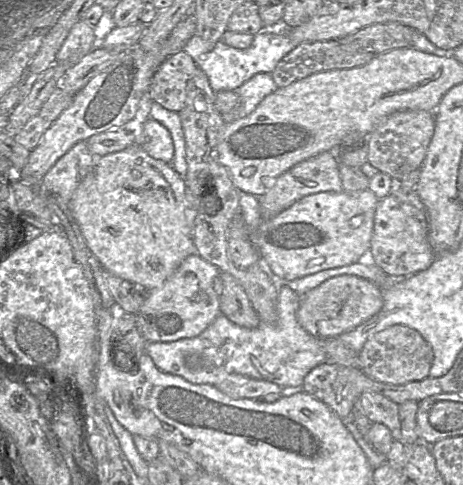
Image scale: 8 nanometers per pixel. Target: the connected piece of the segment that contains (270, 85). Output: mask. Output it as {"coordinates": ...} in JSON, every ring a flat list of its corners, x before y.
{"coordinates":[[271,73,255,74,236,90,240,104,233,112,223,116,224,121,230,123,250,115,256,106,277,88,278,86,274,83]]}

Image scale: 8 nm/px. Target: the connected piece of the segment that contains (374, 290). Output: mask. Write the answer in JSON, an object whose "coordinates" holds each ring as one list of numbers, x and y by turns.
{"coordinates":[[341,275,326,280,300,297,297,321,311,336,331,339,369,320,382,306,383,296,380,287,367,279]]}

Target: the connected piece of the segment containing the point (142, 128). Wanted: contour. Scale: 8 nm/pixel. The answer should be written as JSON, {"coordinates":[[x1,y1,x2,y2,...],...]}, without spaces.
{"coordinates":[[148,118,139,125,138,145,152,158,172,164,173,140,169,130,160,122]]}

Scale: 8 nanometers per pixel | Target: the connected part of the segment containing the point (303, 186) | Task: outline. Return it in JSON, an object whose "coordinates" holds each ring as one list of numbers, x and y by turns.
{"coordinates":[[326,151,309,159,301,161,282,173,275,179,275,184,266,193,256,197,260,203,260,214,263,221,267,221,285,209,289,208,301,198,319,192,343,192,338,161,333,152]]}

